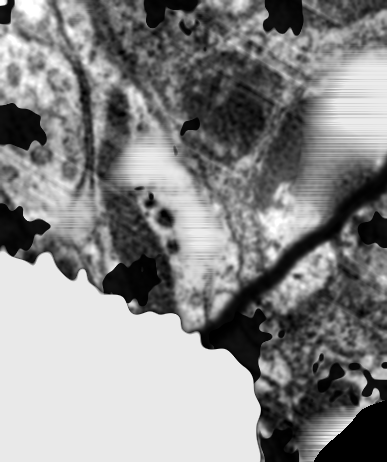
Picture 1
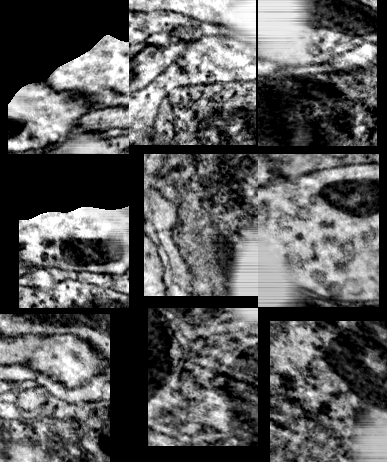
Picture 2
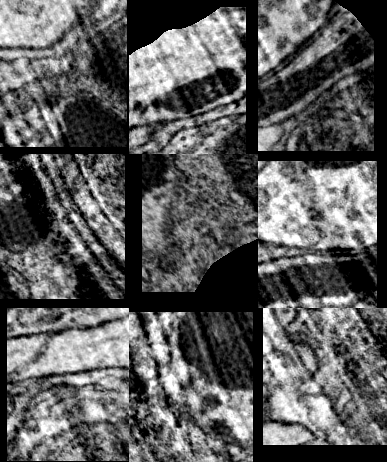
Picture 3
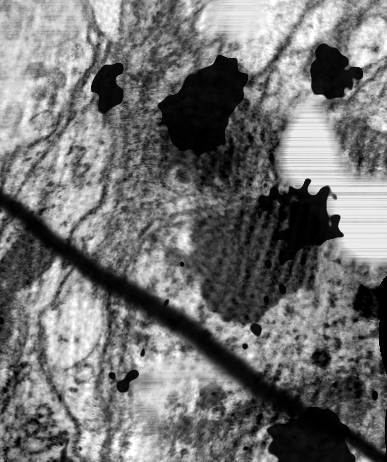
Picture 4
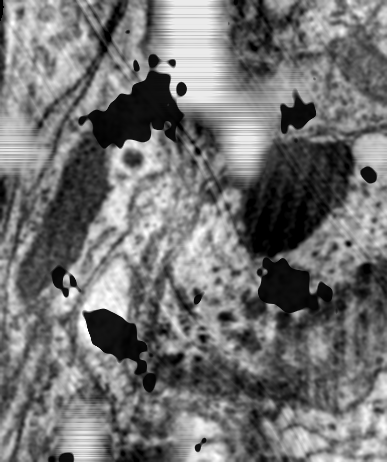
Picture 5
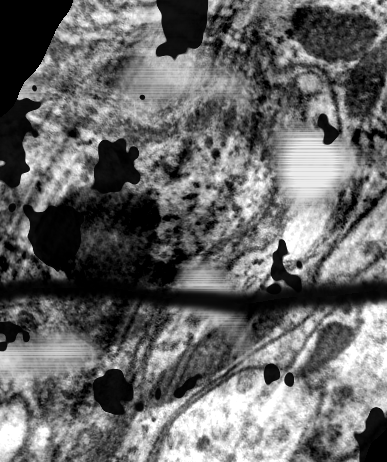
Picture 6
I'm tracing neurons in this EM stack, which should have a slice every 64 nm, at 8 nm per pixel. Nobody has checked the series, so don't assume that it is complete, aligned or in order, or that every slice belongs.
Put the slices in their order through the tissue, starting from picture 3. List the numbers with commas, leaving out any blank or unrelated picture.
3, 2, 6, 1, 5, 4

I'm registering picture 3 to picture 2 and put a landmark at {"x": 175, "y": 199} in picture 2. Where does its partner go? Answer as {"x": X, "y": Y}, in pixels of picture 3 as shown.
{"x": 317, "y": 395}

